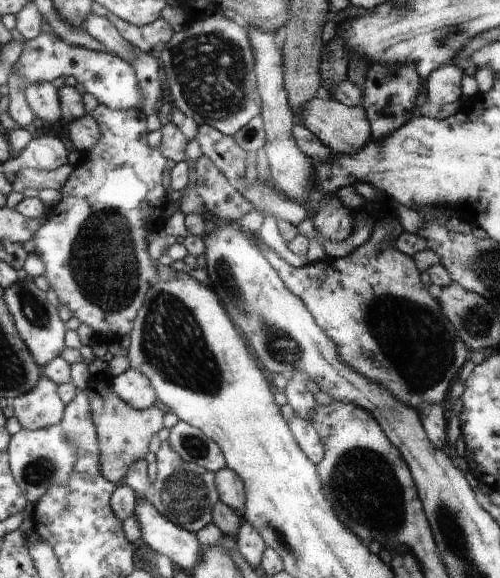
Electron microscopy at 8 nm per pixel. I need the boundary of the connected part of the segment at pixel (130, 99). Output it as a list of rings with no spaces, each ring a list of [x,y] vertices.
[[[44,28],[34,39],[24,41],[16,71],[24,80],[25,86],[31,83],[52,82],[58,77],[74,77],[77,83],[83,85],[86,93],[90,93],[99,103],[113,110],[132,108],[141,110],[144,104],[144,90],[140,89],[140,83],[137,82],[131,63],[109,52],[95,52],[80,46],[68,45],[48,28]]]

